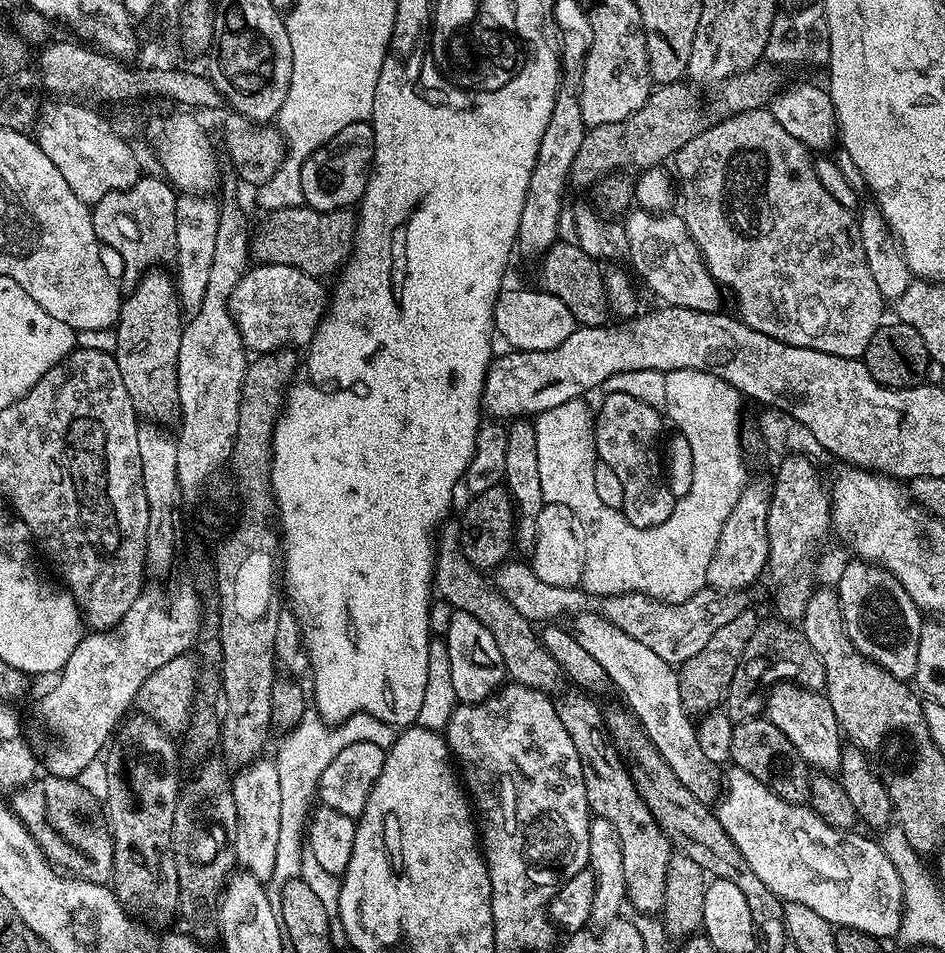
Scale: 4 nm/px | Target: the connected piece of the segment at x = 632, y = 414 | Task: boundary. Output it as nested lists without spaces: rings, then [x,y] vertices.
[[[608,392],[605,397],[600,404],[600,412],[598,408],[594,416],[599,463],[608,464],[622,482],[624,517],[639,528],[653,528],[670,518],[678,499],[668,489],[668,482],[662,471],[662,452],[658,447],[661,443],[661,409],[646,406],[646,402],[638,402],[638,398],[630,398],[630,394],[621,392]]]

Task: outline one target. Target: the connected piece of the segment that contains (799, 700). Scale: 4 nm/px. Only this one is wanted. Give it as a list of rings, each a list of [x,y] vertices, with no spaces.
[[[776,682],[772,689],[767,689],[766,719],[774,726],[778,726],[778,730],[782,730],[786,738],[790,738],[794,750],[798,750],[805,764],[824,774],[835,773],[840,767],[842,733],[827,695],[803,684],[780,683],[784,682]]]

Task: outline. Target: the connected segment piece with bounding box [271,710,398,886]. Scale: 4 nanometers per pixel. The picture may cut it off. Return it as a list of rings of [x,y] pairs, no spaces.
[[[305,711],[298,726],[283,733],[284,741],[274,753],[278,770],[278,787],[280,789],[280,828],[278,829],[278,850],[274,850],[274,872],[271,883],[279,886],[297,879],[302,866],[302,852],[306,848],[306,829],[310,823],[310,813],[318,796],[322,770],[354,742],[374,742],[374,746],[385,750],[392,747],[398,732],[393,725],[382,722],[365,712],[355,712],[340,724],[329,726],[325,717],[316,715],[315,711]]]

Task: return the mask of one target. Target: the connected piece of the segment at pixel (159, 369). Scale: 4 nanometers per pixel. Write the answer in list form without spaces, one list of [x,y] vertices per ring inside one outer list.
[[[149,270],[131,285],[132,293],[123,297],[120,305],[120,319],[114,325],[114,333],[116,332],[116,348],[114,347],[114,355],[118,362],[118,374],[122,374],[122,386],[126,386],[126,394],[130,394],[130,402],[136,407],[137,417],[143,418],[145,421],[168,426],[179,417],[179,400],[178,400],[178,356],[179,356],[179,340],[182,329],[182,309],[180,307],[180,297],[176,295],[176,286],[171,275],[168,276],[164,270]]]

